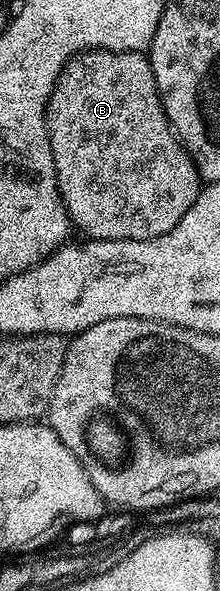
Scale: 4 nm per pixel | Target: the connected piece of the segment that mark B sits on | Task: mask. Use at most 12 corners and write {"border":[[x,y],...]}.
{"border":[[86,50],[46,105],[87,239],[172,232],[204,185],[149,57]]}

